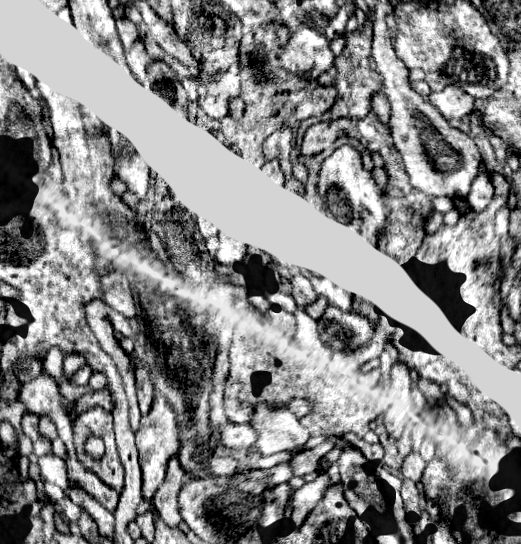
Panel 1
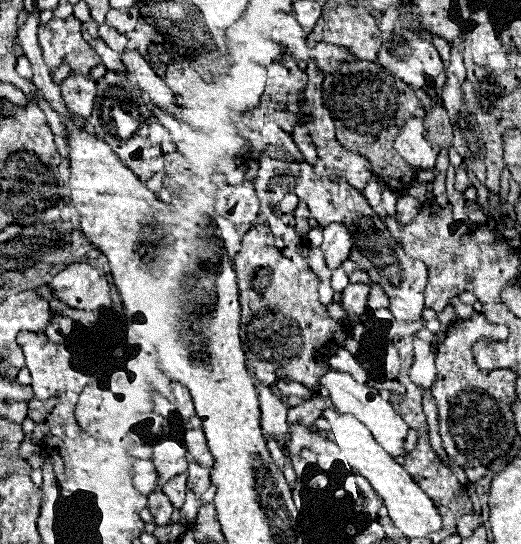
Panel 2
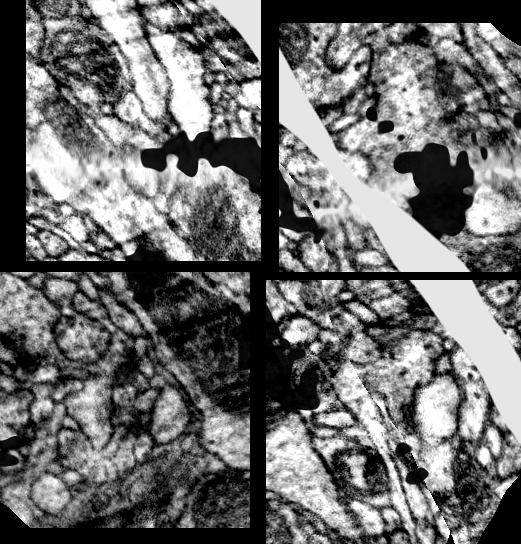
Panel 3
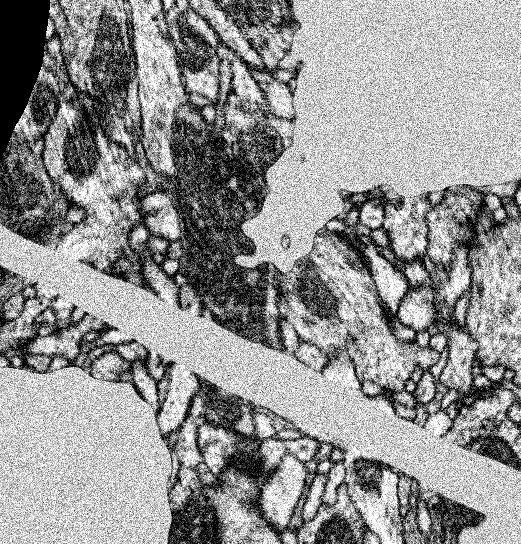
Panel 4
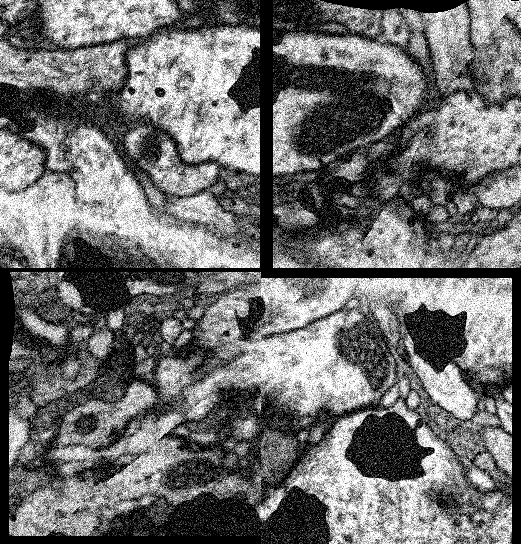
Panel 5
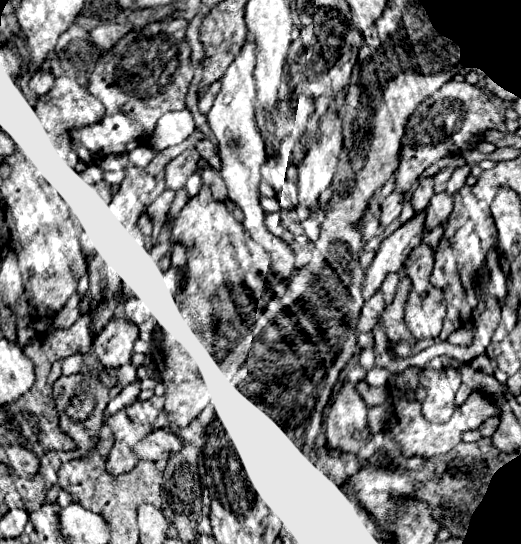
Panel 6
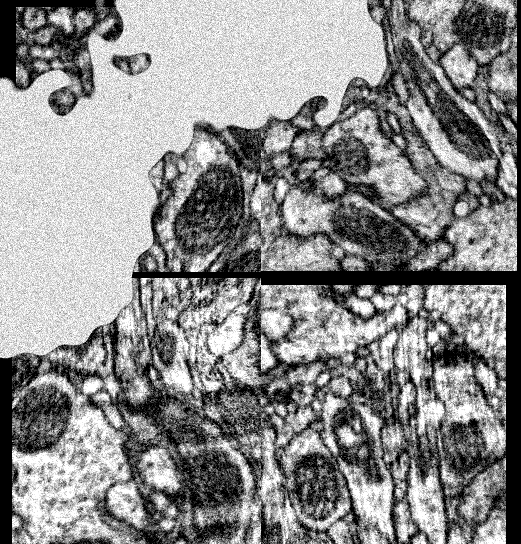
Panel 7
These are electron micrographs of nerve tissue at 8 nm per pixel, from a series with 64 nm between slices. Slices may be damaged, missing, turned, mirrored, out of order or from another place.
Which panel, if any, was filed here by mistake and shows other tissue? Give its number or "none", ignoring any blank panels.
5

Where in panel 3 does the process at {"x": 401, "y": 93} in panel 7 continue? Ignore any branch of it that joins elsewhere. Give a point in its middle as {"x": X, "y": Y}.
{"x": 502, "y": 293}

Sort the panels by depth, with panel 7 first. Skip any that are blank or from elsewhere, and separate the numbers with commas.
7, 1, 4, 6, 3, 2

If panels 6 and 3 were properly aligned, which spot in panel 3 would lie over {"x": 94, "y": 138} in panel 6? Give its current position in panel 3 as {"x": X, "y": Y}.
{"x": 346, "y": 76}

